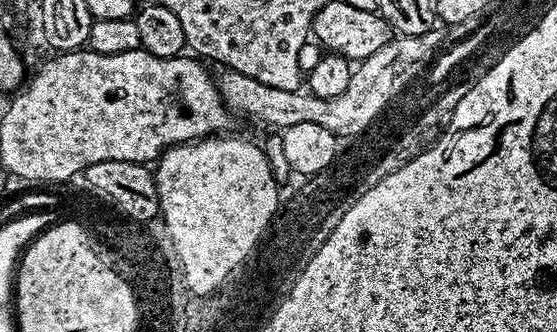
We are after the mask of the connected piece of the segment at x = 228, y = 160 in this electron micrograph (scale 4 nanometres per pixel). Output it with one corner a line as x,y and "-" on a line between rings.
214,134
204,140
194,140
191,144
178,144
175,148
169,148
161,153
155,164
155,175
157,177
157,189
159,190
159,198
161,199
160,215
165,216
163,227
170,236
171,242
178,254
178,260
181,263
182,274
185,278
186,289
194,296
208,297
217,291
224,284
227,277
233,275
245,259
251,254
251,250
261,241
261,235
267,230
267,226
273,220
279,211
279,200
277,204
277,191
279,185
276,178
272,176
269,159
265,156
265,152
260,143
252,144
249,140
244,140
241,136
229,136
230,134

